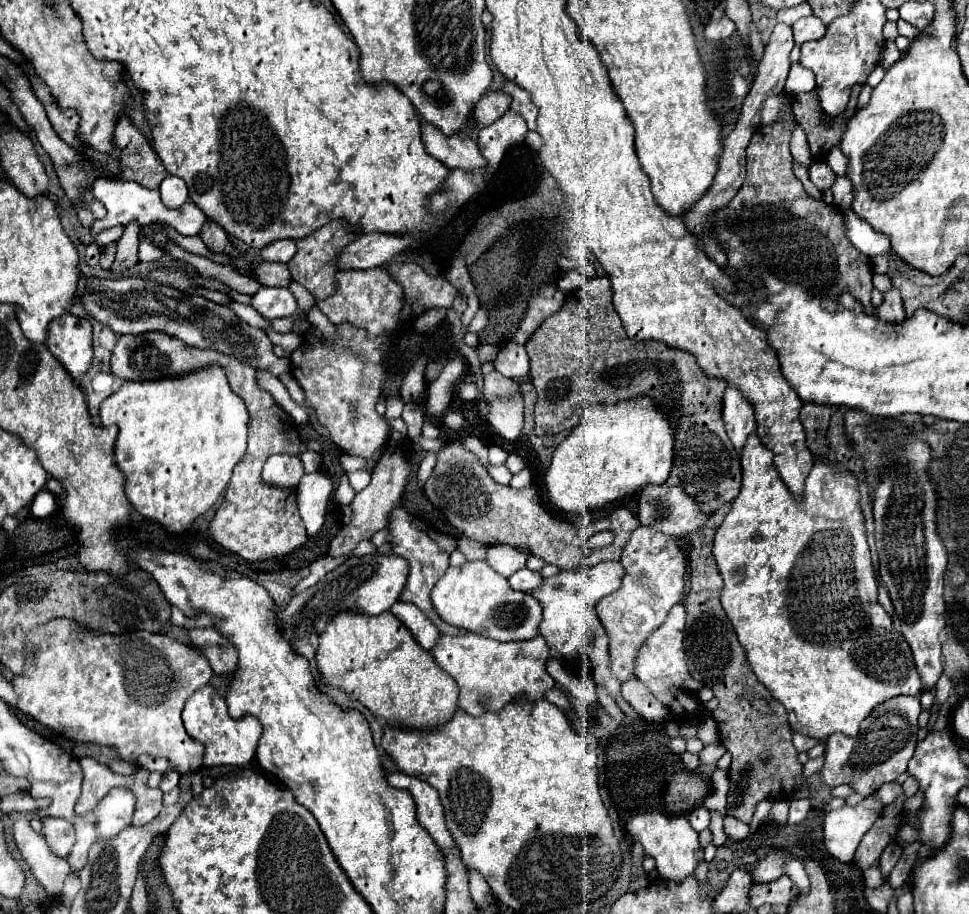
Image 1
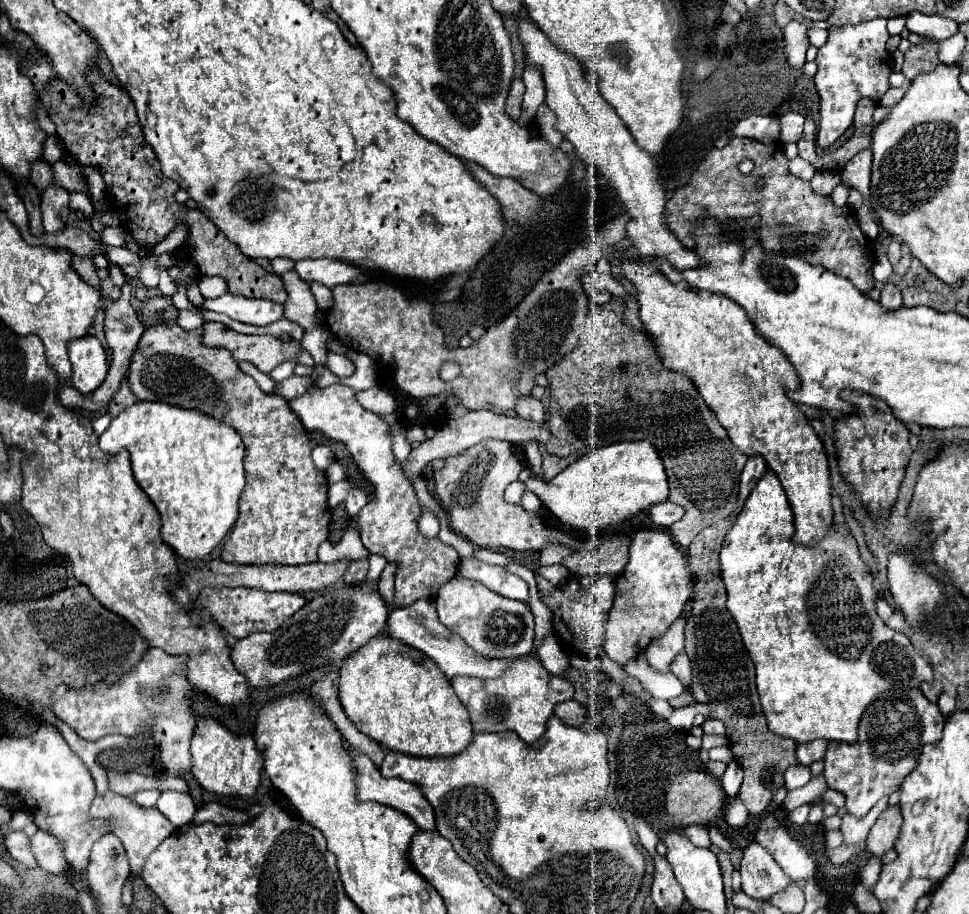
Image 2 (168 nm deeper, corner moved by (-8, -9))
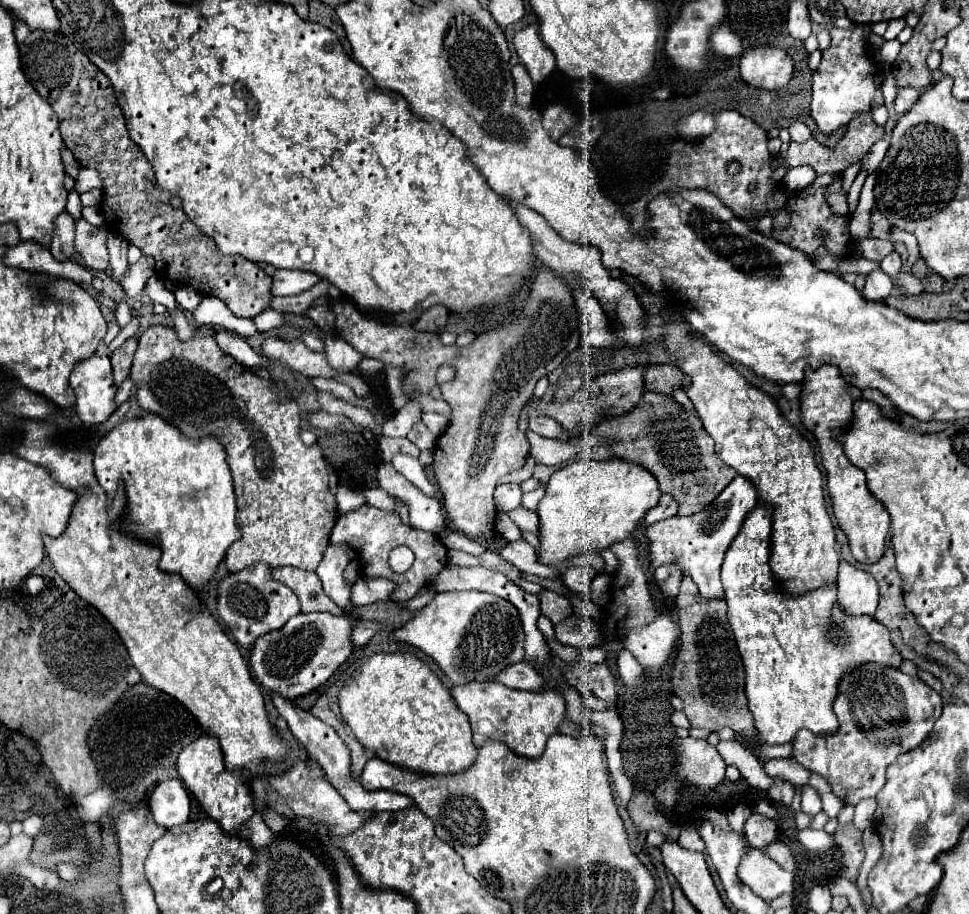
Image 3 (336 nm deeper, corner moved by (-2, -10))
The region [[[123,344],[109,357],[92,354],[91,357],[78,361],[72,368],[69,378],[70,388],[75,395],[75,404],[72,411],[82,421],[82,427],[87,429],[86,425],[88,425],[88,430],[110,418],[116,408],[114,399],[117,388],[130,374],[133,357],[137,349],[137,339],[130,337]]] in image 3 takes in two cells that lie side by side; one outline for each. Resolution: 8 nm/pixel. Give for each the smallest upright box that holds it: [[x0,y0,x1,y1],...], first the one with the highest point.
[[109,337,137,388],[69,354,117,430]]

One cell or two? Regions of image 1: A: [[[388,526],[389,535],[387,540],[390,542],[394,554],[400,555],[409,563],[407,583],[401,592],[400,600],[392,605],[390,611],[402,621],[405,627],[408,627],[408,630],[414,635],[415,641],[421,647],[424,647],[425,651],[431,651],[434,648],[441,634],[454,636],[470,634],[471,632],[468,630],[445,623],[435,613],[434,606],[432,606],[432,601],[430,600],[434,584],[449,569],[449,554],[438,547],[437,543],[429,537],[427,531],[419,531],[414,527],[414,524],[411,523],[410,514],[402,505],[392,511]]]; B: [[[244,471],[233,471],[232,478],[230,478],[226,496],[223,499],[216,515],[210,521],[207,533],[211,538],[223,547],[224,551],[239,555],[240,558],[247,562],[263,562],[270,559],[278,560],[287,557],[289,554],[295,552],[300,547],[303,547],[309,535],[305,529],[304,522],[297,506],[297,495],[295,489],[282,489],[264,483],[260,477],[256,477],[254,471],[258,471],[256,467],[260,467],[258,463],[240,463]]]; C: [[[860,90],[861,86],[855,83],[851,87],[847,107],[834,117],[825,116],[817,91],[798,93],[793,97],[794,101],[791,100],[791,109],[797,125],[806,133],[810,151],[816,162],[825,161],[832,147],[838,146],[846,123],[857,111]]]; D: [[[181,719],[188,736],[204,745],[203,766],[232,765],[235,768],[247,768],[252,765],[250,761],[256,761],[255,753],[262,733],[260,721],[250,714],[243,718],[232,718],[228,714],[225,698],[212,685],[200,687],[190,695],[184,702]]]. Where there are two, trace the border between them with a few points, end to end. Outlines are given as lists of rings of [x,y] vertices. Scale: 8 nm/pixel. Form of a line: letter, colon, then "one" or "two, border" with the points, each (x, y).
A: two, border (399, 600), (412, 602), (441, 633)
B: one
C: one
D: one

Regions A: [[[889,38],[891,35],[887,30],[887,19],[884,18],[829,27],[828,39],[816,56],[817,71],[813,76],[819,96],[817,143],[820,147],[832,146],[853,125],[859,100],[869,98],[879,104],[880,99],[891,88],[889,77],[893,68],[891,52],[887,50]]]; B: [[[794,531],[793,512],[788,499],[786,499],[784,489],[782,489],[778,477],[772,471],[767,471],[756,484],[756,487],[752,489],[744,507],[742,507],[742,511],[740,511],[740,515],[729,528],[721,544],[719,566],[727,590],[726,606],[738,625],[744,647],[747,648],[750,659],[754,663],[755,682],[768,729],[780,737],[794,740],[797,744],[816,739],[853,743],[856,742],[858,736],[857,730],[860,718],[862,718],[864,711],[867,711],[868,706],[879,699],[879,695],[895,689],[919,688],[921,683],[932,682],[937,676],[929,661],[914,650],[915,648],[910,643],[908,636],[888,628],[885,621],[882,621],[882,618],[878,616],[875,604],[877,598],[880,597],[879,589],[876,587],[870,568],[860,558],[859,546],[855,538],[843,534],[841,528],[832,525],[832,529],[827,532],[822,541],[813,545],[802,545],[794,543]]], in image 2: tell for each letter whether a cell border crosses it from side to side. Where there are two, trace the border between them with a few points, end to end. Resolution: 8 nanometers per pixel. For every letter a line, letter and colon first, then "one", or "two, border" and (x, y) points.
A: one
B: one

